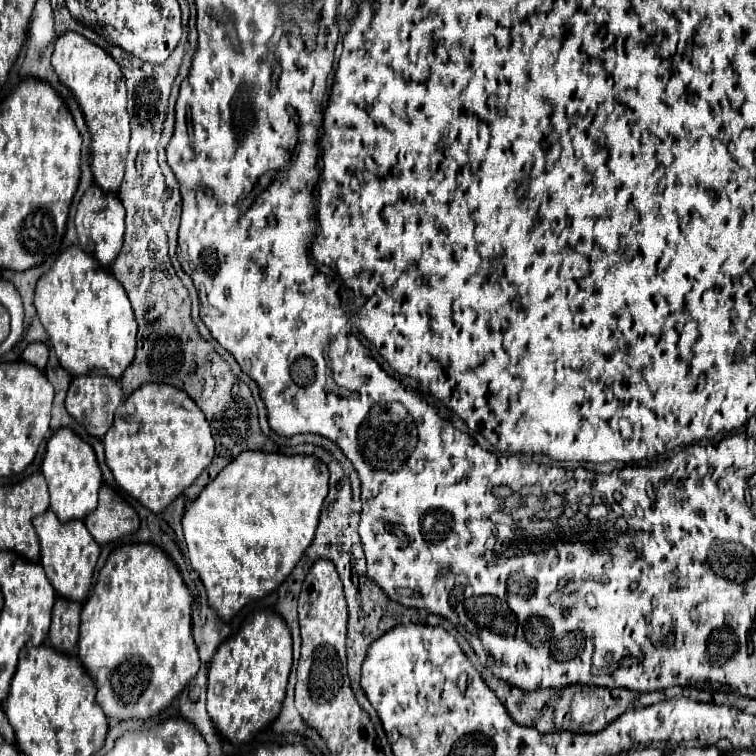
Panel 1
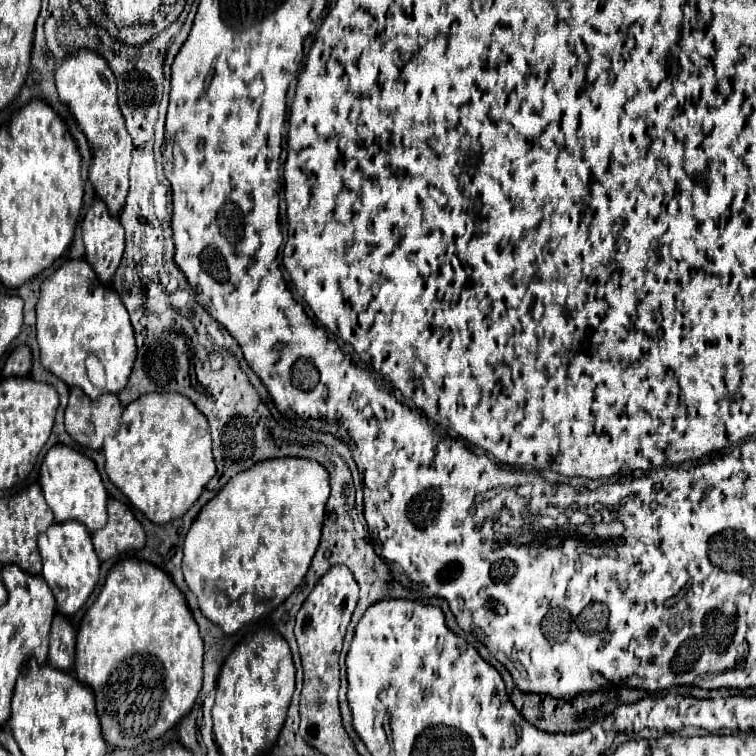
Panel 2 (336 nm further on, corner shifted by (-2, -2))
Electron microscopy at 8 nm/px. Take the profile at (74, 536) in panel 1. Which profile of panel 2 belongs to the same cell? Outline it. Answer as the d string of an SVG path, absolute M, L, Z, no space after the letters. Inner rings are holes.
M54 522L46 532L38 536L38 550L44 562L42 576L54 592L58 612L64 616L78 612L86 604L88 596L94 592L100 570L100 560L96 560L88 528L84 528L84 524L80 522L64 522L64 524Z

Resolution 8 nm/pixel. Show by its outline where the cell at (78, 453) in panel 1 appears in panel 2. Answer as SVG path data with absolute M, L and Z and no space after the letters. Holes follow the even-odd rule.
M56 444L48 450L44 456L44 462L40 466L40 486L44 490L44 498L54 512L56 522L76 520L82 522L90 532L96 532L106 524L106 488L102 484L102 478L96 470L94 460L88 456L72 450L70 446Z

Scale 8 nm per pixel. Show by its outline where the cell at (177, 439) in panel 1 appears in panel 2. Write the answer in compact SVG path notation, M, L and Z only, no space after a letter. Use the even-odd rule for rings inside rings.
M144 394L122 412L122 424L116 436L104 440L102 452L106 456L108 478L126 494L126 498L144 512L154 524L166 524L186 514L186 510L198 500L204 486L216 474L210 442L210 426L204 414L198 412L194 402L182 394Z

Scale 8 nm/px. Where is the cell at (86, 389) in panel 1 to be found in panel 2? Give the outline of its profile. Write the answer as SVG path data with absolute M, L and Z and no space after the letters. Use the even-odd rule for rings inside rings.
M70 388L66 430L78 444L100 450L102 440L118 432L120 416L122 404L116 394L104 392L98 400L92 400L80 388Z

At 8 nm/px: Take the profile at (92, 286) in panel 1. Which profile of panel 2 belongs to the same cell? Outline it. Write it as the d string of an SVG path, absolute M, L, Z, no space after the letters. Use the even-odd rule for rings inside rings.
M68 260L42 282L36 306L36 338L42 366L68 386L78 386L96 400L102 392L118 394L132 372L136 360L134 330L128 312L116 292L100 284L94 268L84 260ZM86 356L96 356L106 370L106 386L94 386L86 376Z

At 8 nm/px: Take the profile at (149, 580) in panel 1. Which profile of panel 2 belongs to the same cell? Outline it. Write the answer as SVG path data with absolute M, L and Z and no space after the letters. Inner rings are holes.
M136 558L120 560L110 568L102 592L80 622L76 678L94 690L102 732L112 748L132 750L138 744L152 742L186 716L202 688L202 638L184 594L164 570Z

